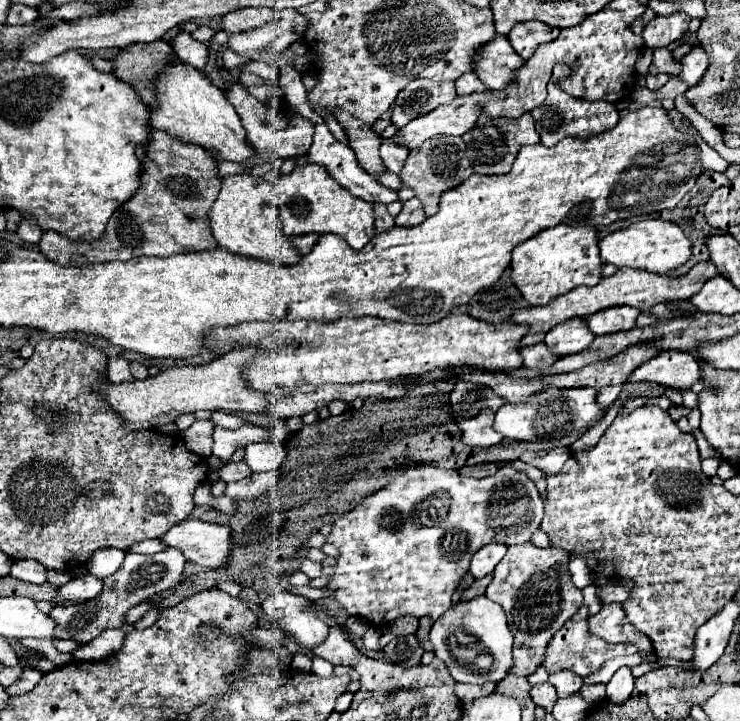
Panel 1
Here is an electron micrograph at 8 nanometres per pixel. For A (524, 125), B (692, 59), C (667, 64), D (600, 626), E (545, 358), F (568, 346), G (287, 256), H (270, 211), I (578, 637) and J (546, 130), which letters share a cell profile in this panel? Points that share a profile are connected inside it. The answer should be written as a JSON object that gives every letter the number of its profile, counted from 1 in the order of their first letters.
{"A":1,"B":2,"C":3,"D":4,"E":5,"F":6,"G":7,"H":7,"I":8,"J":9}

